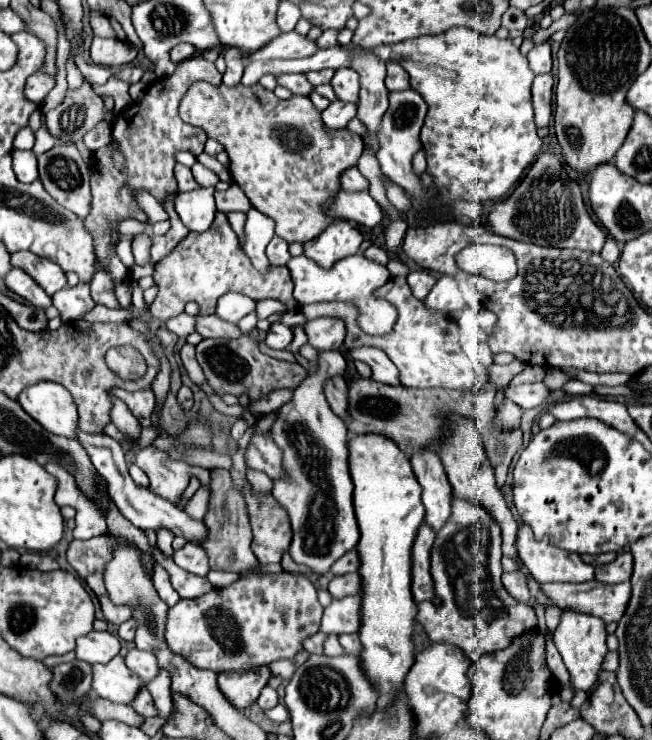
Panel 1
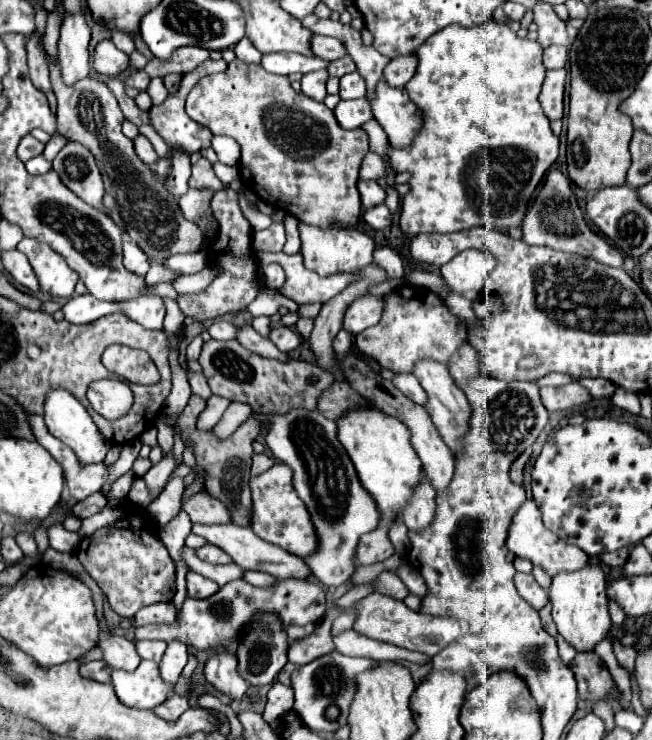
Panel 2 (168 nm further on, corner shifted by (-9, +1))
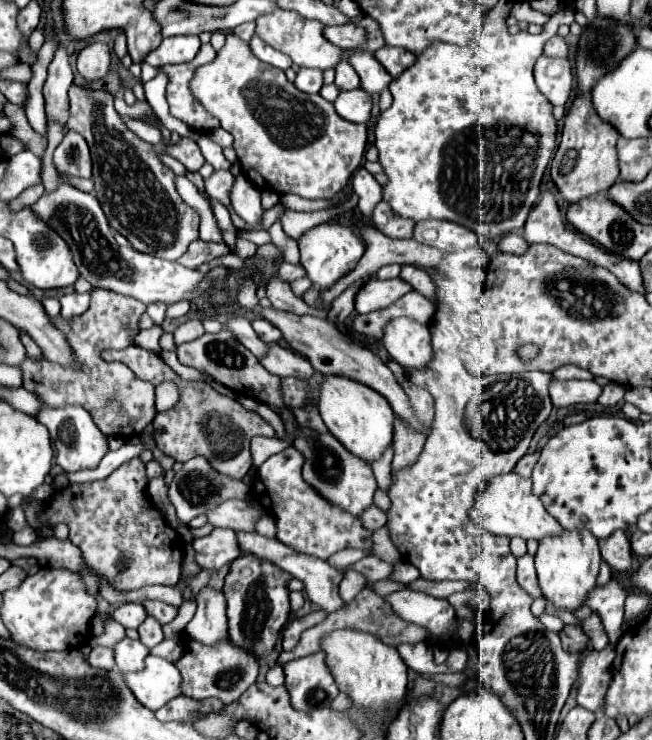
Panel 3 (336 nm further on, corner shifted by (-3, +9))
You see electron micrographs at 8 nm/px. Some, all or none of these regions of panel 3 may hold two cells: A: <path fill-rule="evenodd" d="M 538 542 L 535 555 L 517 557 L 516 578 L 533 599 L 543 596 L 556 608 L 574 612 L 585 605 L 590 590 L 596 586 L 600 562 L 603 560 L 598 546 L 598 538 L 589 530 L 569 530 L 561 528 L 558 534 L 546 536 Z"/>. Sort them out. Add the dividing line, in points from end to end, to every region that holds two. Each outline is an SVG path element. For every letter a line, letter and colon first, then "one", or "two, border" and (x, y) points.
A: two, border (533, 556), (536, 576), (541, 595)

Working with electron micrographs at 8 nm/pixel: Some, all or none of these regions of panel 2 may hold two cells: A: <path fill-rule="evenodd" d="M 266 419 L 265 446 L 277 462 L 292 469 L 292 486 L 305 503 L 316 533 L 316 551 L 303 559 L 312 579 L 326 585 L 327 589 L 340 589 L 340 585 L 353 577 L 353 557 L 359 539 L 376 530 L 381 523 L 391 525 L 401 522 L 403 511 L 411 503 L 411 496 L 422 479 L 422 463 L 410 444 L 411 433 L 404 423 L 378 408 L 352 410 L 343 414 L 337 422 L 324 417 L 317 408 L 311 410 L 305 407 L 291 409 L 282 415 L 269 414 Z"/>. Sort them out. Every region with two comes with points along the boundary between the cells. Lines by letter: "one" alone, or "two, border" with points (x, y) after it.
A: two, border (337, 422), (337, 438), (355, 469), (359, 483), (375, 503), (381, 522)

